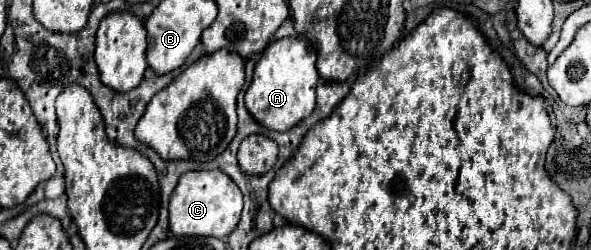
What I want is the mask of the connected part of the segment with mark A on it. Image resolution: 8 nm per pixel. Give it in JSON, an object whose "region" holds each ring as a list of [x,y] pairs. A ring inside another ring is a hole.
{"region":[[[283,37],[267,45],[259,63],[255,65],[253,81],[245,93],[245,107],[267,129],[287,131],[303,121],[315,109],[317,87],[317,51],[303,37]]]}

